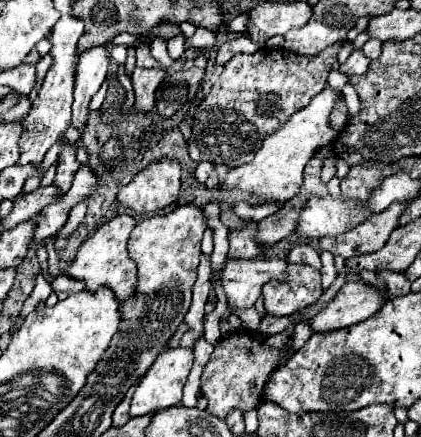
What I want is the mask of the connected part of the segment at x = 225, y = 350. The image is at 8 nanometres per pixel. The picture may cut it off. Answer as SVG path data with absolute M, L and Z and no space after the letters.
M239 328L231 334L227 334L225 338L221 338L211 354L211 360L207 362L207 366L201 374L201 392L209 400L207 410L213 416L225 420L225 416L233 408L237 408L241 412L251 412L261 402L265 402L265 396L263 396L265 384L267 384L269 376L273 374L273 370L279 368L283 358L285 360L291 358L291 354L293 354L291 342L293 342L293 338L287 338L287 342L281 348L271 348L265 344L263 334L249 330L249 328Z

